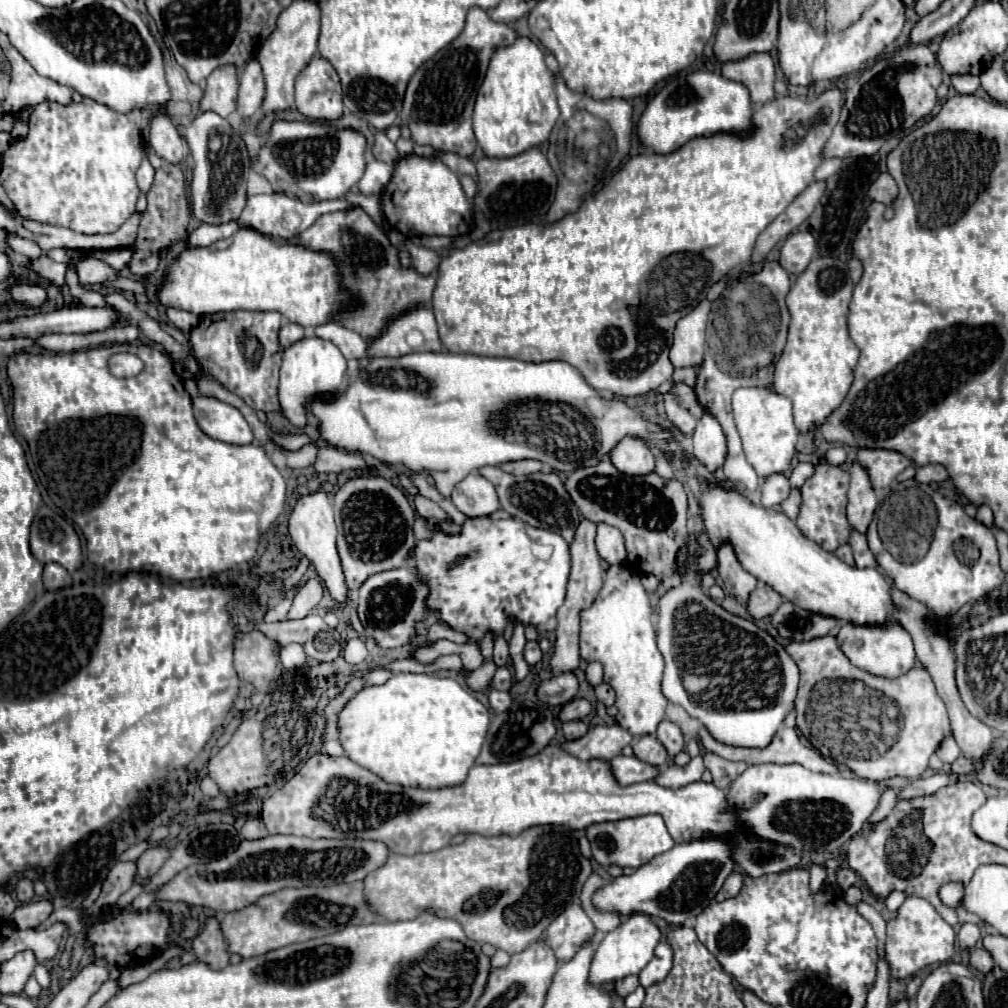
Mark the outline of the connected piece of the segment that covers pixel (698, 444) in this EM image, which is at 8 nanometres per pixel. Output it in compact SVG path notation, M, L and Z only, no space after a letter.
M705 413L693 433L693 457L705 471L715 473L723 467L725 455L727 447L721 425L715 421L715 417Z

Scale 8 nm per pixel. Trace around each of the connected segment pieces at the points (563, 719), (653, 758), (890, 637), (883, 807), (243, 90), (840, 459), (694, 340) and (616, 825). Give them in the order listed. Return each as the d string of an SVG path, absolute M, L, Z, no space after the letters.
M573 699L567 705L563 705L557 719L559 723L567 723L573 719L585 719L589 713L591 713L591 703L587 699Z
M641 735L633 741L633 751L635 757L641 761L647 761L649 765L669 765L669 753L663 747L663 743L655 735Z
M843 623L843 627L837 633L837 641L843 653L849 657L849 661L871 675L899 677L915 667L913 641L899 623L889 623L885 627L861 627L861 625Z
M887 789L887 793L883 793L883 797L881 797L879 809L871 815L869 823L875 823L875 821L881 821L883 817L887 817L887 813L891 813L895 803L897 803L897 791L895 789Z
M251 59L243 73L239 75L239 95L237 95L237 113L243 119L251 119L263 101L263 93L265 93L265 85L263 85L263 73L261 73L261 65Z
M842 446L833 447L823 455L823 459L825 459L825 463L829 463L829 465L841 465L841 463L845 463L845 459L847 459L847 451Z
M701 301L675 327L675 341L669 353L673 367L699 367L705 353L705 323L711 303Z
M641 815L633 819L621 819L621 821L607 821L607 823L593 823L587 827L587 839L591 843L593 859L603 865L619 865L619 867L641 867L651 857L669 851L675 841L671 839L663 817L661 815Z

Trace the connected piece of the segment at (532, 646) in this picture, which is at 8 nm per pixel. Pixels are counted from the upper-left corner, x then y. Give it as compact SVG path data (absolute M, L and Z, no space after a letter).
M527 641L527 645L525 645L525 661L529 663L529 665L535 665L535 663L539 663L543 659L543 653L541 653L541 649L539 649L539 643L537 641Z

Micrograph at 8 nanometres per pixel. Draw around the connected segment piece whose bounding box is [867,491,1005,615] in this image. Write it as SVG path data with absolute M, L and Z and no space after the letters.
M931 491L931 499L939 509L939 525L931 541L931 549L923 561L915 565L903 565L895 561L881 545L877 535L877 519L867 529L869 549L873 551L881 573L893 581L893 585L907 593L911 599L927 605L935 615L955 613L969 601L979 601L1005 581L1005 573L999 567L999 551L995 535L989 527L969 517L963 507L951 499L945 499L937 491Z

